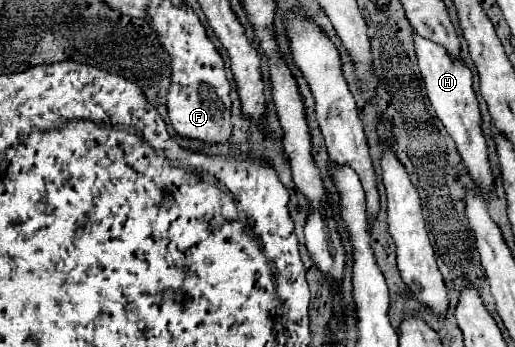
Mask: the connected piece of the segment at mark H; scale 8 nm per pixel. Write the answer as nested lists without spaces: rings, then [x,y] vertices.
[[[413,30],[413,40],[415,40],[419,70],[425,80],[425,90],[431,100],[431,106],[435,108],[443,126],[447,128],[449,136],[455,140],[457,150],[461,154],[467,170],[471,172],[473,180],[483,188],[483,192],[489,192],[491,184],[493,184],[493,174],[491,174],[491,168],[487,162],[487,142],[481,132],[481,114],[479,114],[477,96],[471,86],[473,84],[471,70],[465,66],[465,62],[461,58],[453,58],[445,50],[445,46],[419,36],[415,30]]]

